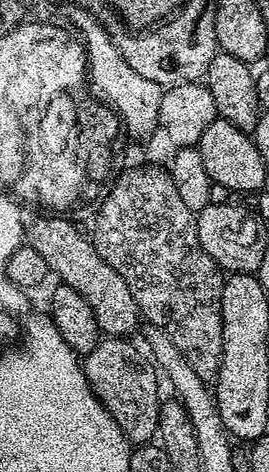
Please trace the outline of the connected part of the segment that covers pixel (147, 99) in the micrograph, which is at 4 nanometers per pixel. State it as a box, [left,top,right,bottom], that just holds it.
[84,30,163,140]

